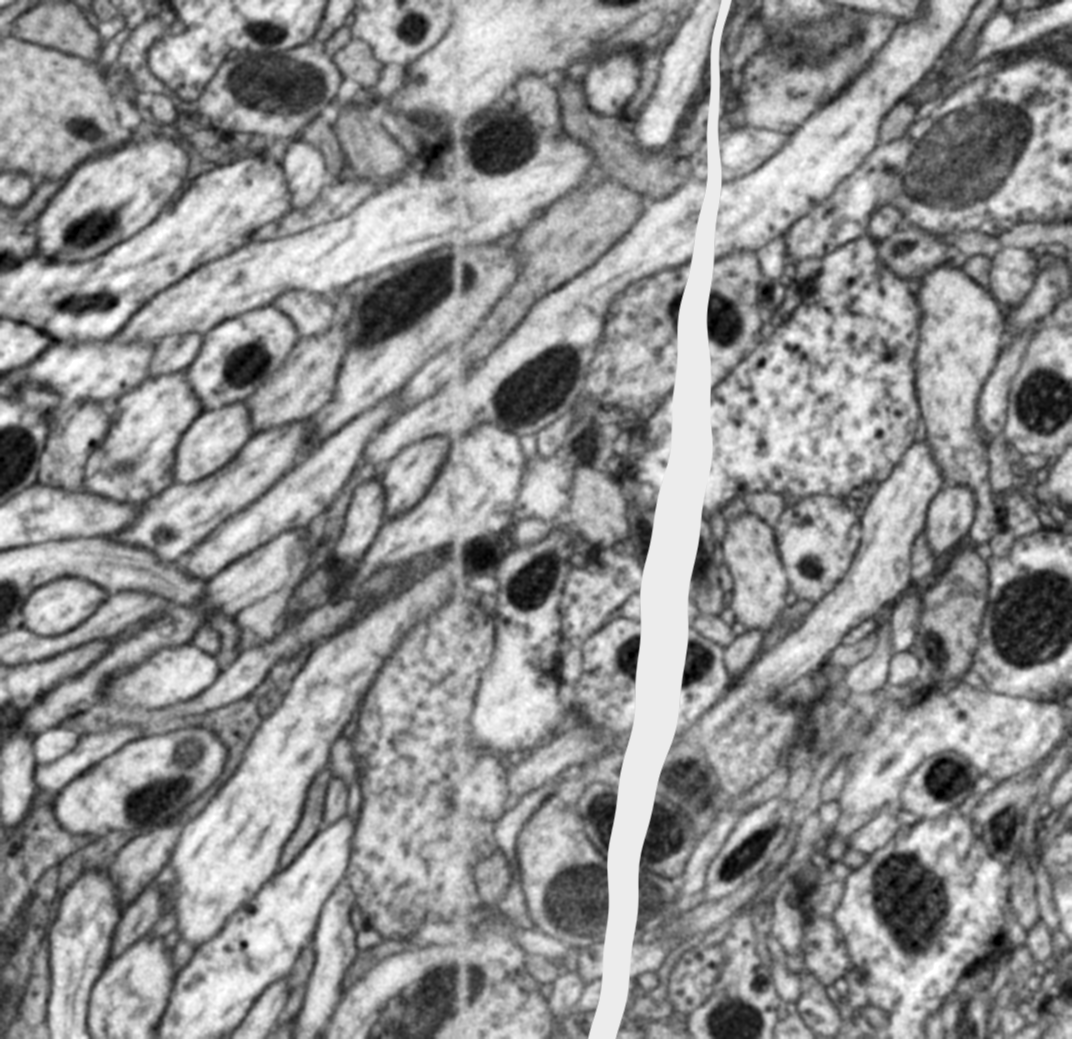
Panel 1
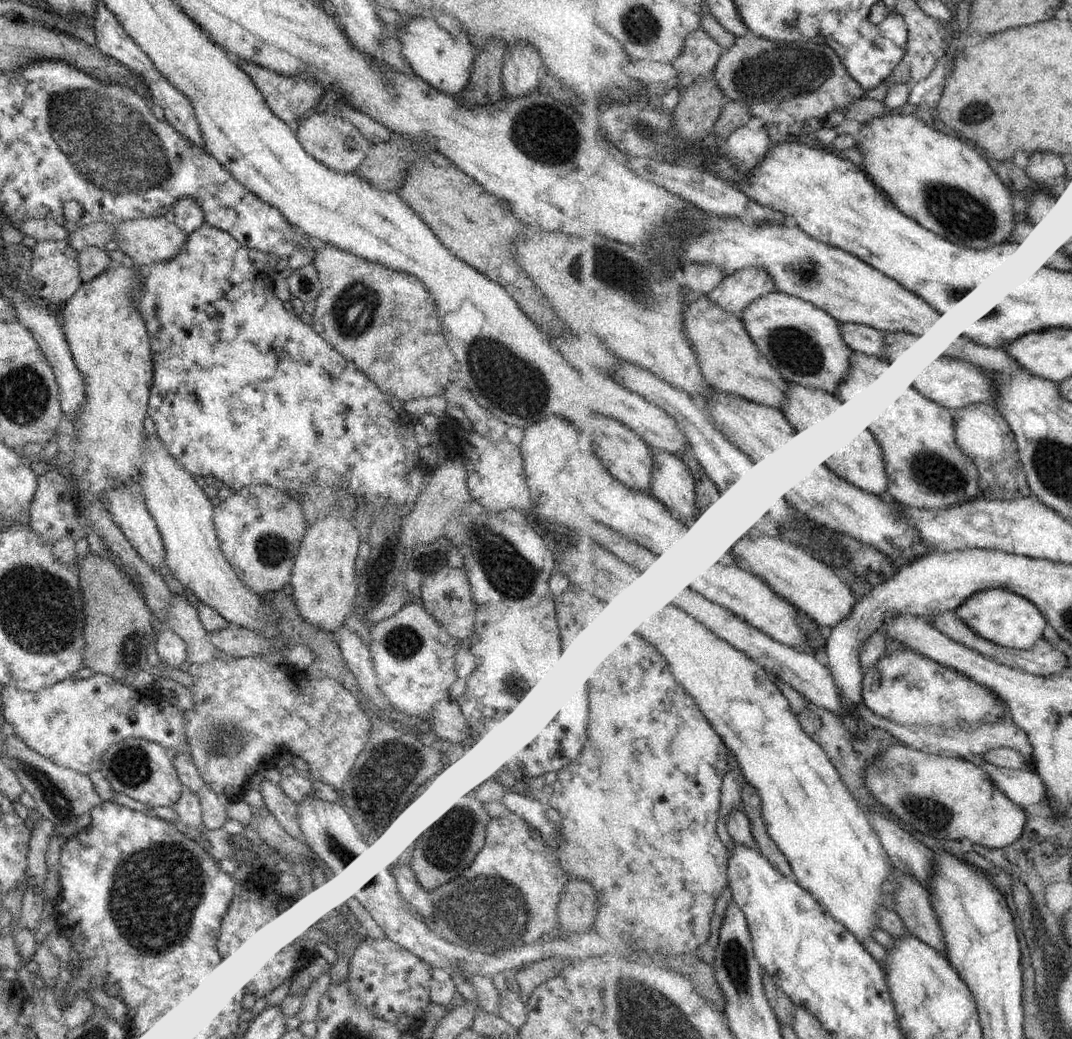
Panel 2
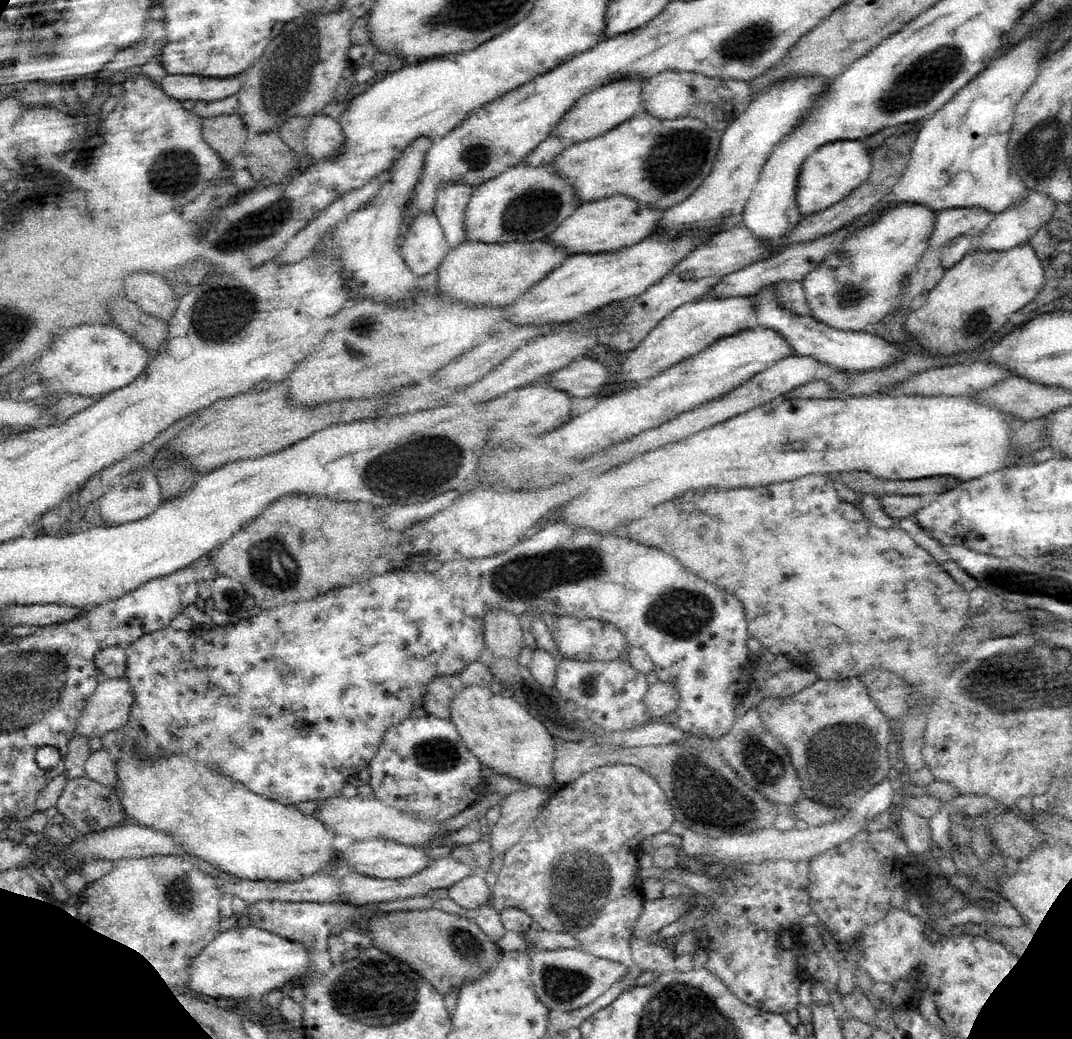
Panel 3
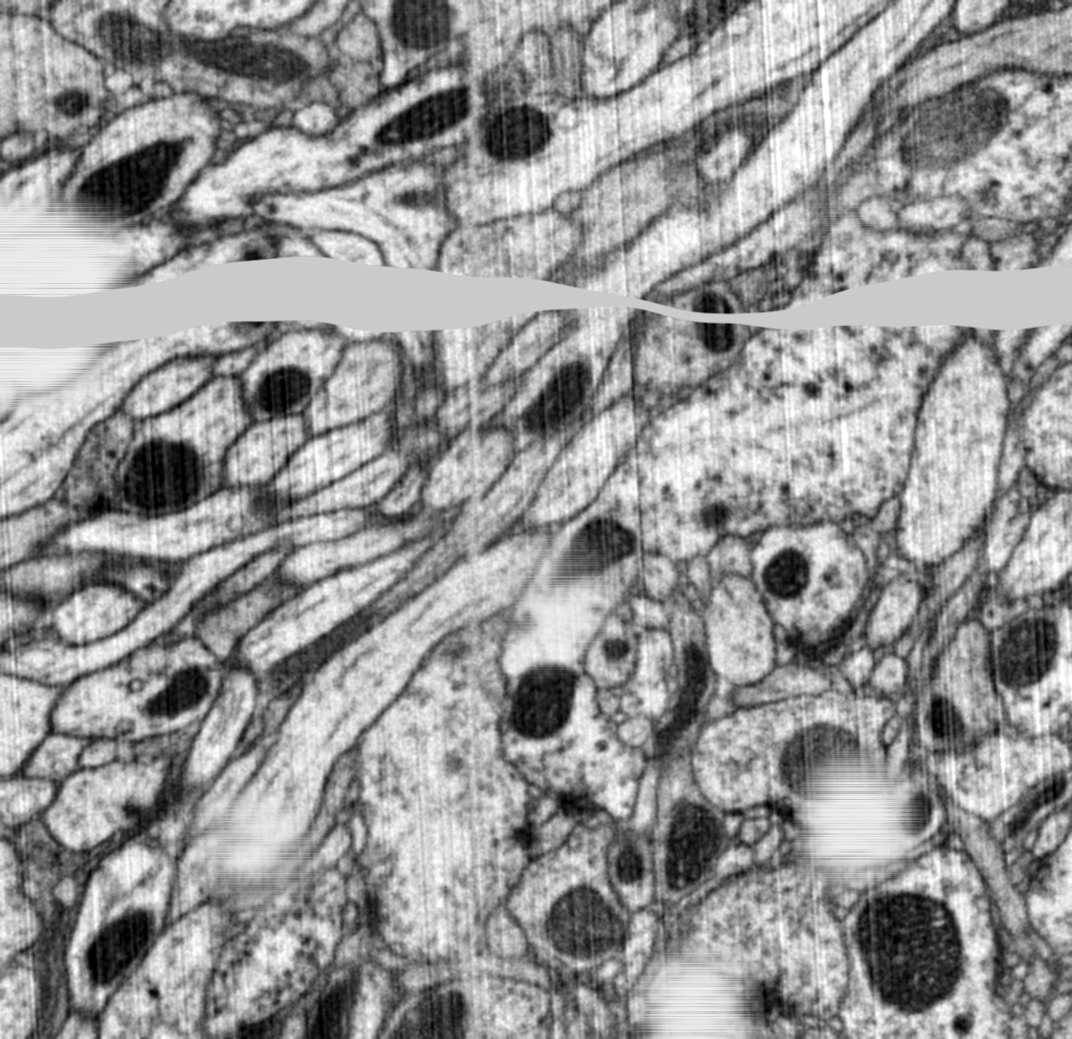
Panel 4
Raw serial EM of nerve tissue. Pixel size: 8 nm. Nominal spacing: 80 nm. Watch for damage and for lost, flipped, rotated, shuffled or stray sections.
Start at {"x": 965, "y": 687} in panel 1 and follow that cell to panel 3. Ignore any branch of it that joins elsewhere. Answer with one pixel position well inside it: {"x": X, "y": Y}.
{"x": 497, "y": 1018}

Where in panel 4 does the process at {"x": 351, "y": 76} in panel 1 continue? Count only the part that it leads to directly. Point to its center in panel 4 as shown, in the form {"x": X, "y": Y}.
{"x": 359, "y": 40}

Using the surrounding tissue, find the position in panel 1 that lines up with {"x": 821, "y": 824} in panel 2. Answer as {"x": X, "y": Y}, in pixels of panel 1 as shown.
{"x": 251, "y": 810}

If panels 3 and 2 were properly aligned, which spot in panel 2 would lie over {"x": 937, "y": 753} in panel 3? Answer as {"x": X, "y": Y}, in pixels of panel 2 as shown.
{"x": 548, "y": 994}

